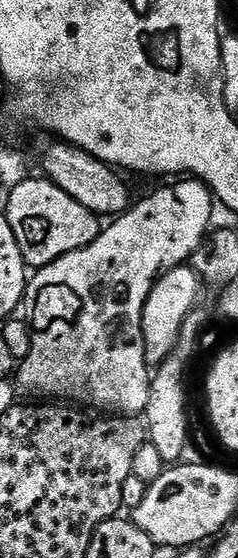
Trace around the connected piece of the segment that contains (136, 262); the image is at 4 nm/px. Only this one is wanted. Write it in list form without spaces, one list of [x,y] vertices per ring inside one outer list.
[[[175,182],[175,186],[162,186],[155,194],[139,202],[137,199],[126,213],[117,215],[111,221],[114,223],[99,233],[95,242],[41,267],[35,273],[38,275],[29,279],[25,301],[34,305],[34,322],[30,351],[16,370],[16,382],[21,389],[23,386],[30,394],[43,394],[46,400],[69,400],[118,416],[138,416],[145,411],[152,370],[144,356],[144,304],[154,283],[167,270],[189,263],[198,245],[211,233],[210,221],[216,207],[216,199],[205,182]]]

